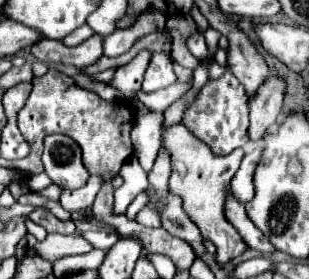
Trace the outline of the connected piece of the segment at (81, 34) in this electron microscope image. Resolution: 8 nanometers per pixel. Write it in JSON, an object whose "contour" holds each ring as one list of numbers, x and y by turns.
{"contour":[[83,24,81,28,77,28,77,30,73,30,69,36,65,36,65,38,63,38,63,44,67,44,67,46,79,46,79,44,85,42,91,34,93,34,93,30,91,30,87,24]]}

